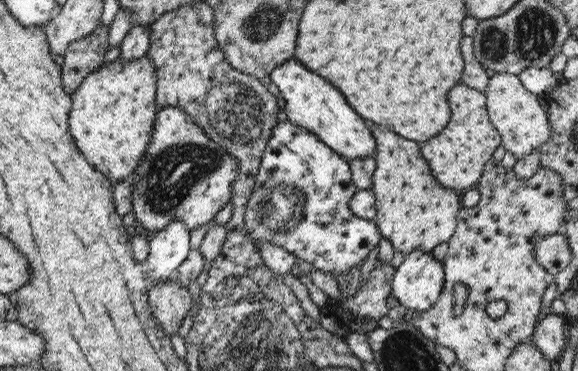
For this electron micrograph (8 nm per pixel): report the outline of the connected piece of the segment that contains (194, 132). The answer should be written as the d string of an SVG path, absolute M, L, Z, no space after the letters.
M166 107L159 109L154 117L152 133L144 154L129 177L132 184L131 211L134 214L133 224L154 233L166 228L171 220L180 220L181 224L190 231L203 224L210 223L214 215L222 209L230 197L231 184L236 180L238 168L236 159L210 140L205 133L180 108Z

